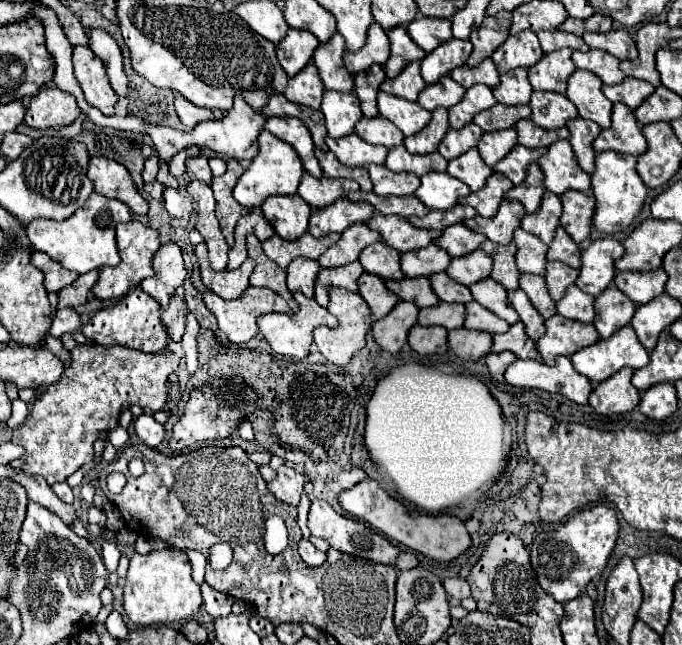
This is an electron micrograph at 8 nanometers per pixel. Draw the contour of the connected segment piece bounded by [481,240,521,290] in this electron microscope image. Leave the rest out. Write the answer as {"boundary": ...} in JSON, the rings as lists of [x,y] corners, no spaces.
{"boundary":[[[485,240],[481,244],[481,250],[493,258],[491,278],[497,280],[499,284],[503,284],[507,290],[515,290],[519,286],[519,274],[521,274],[515,264],[515,250],[517,250],[515,242],[507,244],[507,246],[497,246],[497,244]]]}

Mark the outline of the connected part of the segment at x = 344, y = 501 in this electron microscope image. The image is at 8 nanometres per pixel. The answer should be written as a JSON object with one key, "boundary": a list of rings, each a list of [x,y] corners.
{"boundary":[[[371,478],[355,484],[349,490],[343,490],[339,494],[339,504],[353,518],[369,522],[379,532],[383,532],[387,538],[391,538],[391,540],[395,540],[399,544],[405,544],[407,548],[411,548],[415,552],[421,552],[421,554],[425,554],[425,556],[429,556],[433,560],[439,560],[439,562],[449,562],[449,560],[457,558],[471,544],[471,536],[469,536],[469,532],[465,530],[465,526],[463,526],[463,522],[459,518],[449,516],[449,514],[439,514],[439,516],[429,516],[429,518],[427,518],[427,514],[409,514],[399,500],[391,498]]]}

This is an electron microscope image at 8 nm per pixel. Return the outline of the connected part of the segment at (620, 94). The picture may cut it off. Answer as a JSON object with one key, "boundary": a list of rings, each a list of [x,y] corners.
{"boundary":[[[625,78],[621,84],[603,86],[603,94],[611,102],[623,102],[631,110],[635,110],[653,92],[655,92],[655,86],[653,84],[649,84],[645,80],[637,80],[637,78]]]}

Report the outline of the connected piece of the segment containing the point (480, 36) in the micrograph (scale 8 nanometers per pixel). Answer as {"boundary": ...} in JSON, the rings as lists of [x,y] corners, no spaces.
{"boundary":[[[501,10],[495,16],[487,16],[481,26],[477,26],[471,32],[471,44],[473,44],[473,52],[467,58],[467,66],[473,68],[477,66],[481,60],[489,58],[495,48],[499,44],[505,42],[505,38],[509,36],[509,26],[511,26],[511,12]]]}

